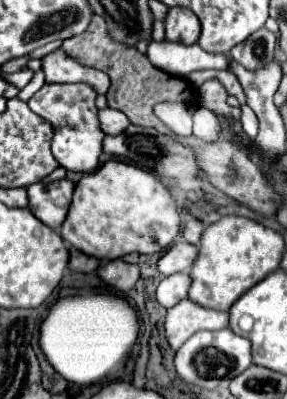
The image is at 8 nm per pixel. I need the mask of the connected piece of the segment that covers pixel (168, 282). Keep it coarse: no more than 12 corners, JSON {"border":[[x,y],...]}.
{"border":[[188,273],[164,277],[156,299],[166,309],[188,297]]}

